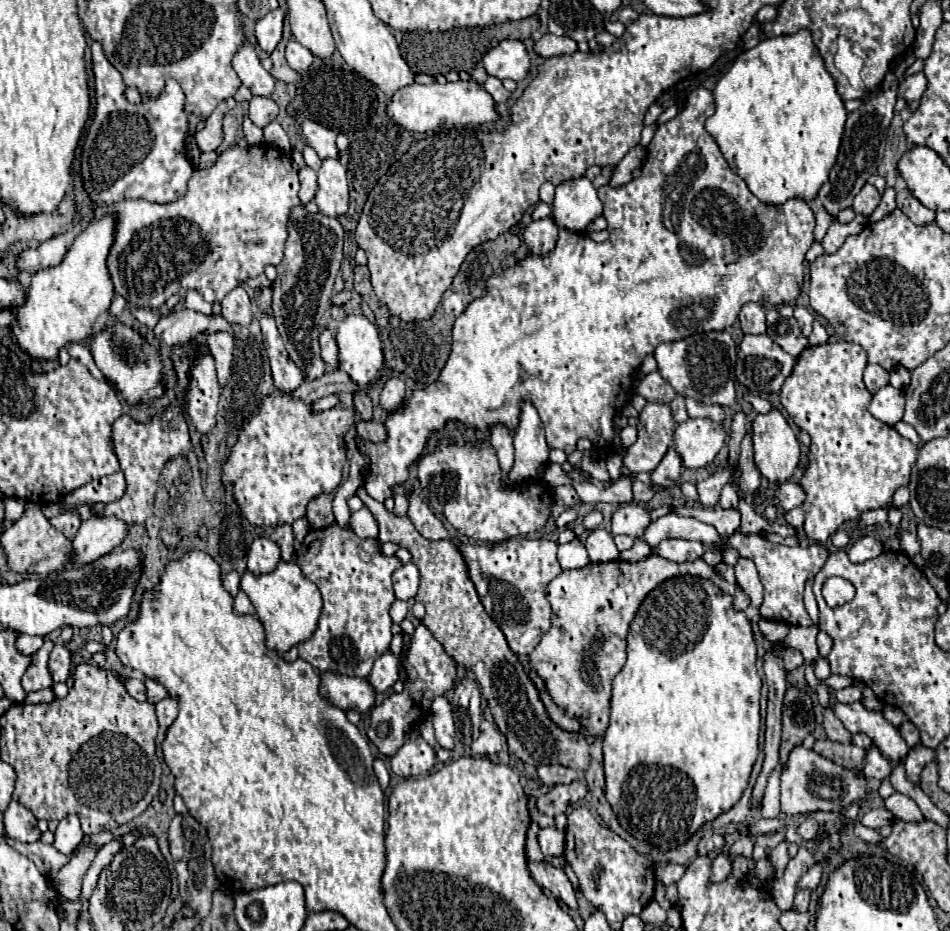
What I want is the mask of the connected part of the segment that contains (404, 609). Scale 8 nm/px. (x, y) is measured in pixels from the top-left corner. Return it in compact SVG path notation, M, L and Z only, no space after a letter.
M396 600L396 602L392 604L392 608L390 608L392 620L394 620L396 624L400 624L400 622L406 618L406 614L408 614L408 604L406 604L404 600Z

